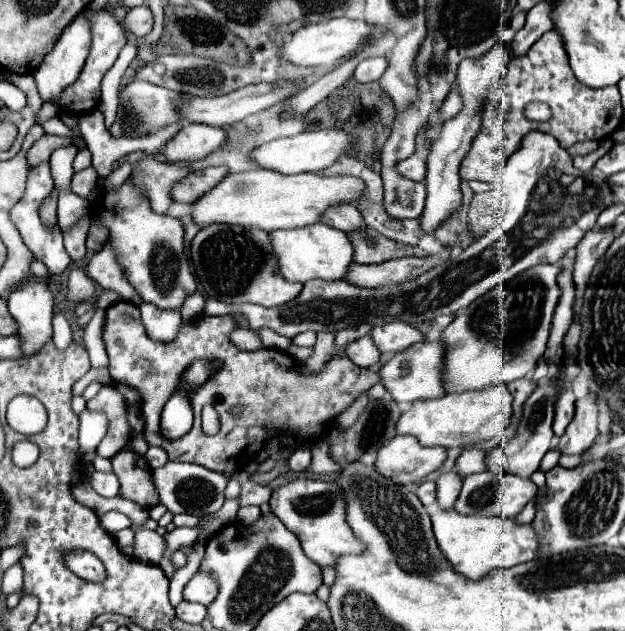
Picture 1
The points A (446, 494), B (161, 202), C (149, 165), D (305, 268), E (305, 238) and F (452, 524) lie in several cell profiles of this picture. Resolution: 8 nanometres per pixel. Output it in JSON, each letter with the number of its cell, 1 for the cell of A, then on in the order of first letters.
{"A":1,"B":2,"C":2,"D":3,"E":3,"F":4}

